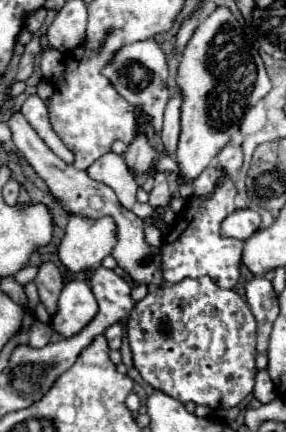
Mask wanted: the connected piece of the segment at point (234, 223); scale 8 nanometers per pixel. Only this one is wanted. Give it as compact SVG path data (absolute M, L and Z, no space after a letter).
M238 209L234 215L230 215L230 219L226 219L226 223L222 223L222 235L246 241L248 237L252 237L252 233L260 229L260 221L262 217L258 211Z

